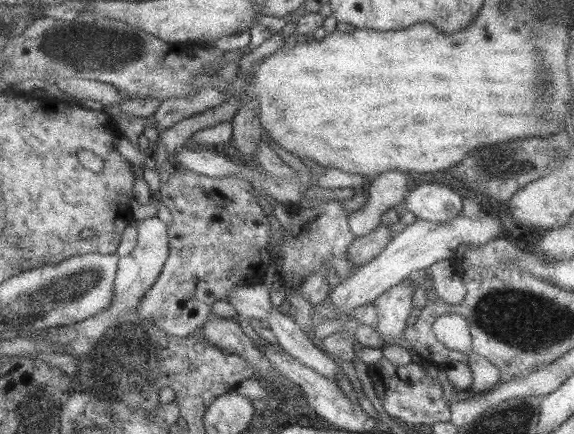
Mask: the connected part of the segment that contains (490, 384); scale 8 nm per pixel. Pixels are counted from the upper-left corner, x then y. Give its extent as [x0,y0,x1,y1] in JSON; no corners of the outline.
[463,354,500,398]

